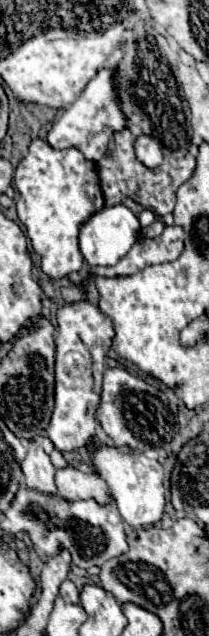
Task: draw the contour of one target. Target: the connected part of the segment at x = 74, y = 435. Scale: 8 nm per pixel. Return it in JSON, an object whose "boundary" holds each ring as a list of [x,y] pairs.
{"boundary":[[[77,300],[61,306],[57,310],[57,322],[59,334],[55,340],[55,410],[47,436],[59,452],[75,452],[79,448],[95,446],[96,410],[101,400],[105,354],[111,346],[113,324],[99,310],[99,306],[91,304],[89,300]]]}

